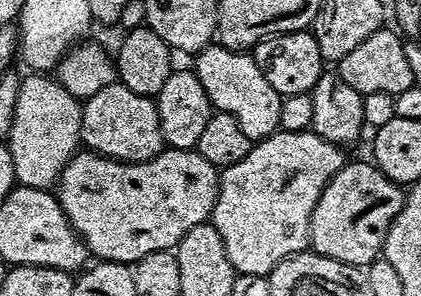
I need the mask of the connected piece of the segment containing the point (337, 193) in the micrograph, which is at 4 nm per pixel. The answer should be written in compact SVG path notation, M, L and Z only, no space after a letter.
M347 161L339 173L331 177L311 213L309 241L312 250L318 255L349 263L353 267L368 268L382 254L391 221L399 217L405 196L402 184L388 179L376 163Z

